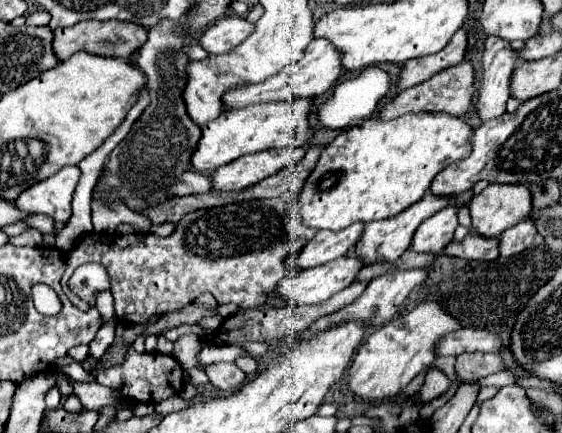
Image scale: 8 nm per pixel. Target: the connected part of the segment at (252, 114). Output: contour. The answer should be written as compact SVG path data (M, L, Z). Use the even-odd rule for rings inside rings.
M313 97L305 99L291 99L291 101L269 101L269 103L255 103L243 109L227 111L225 115L217 117L215 121L205 123L203 135L199 139L197 151L193 153L191 165L195 171L211 173L229 161L235 161L249 153L259 153L265 149L275 147L305 147L309 145L315 129L309 125L309 111L313 105Z

